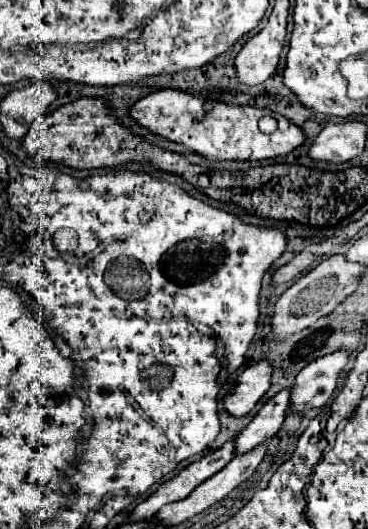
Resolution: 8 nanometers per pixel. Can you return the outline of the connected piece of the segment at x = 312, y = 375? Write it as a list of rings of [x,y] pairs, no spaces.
[[[340,348],[310,362],[292,386],[292,410],[324,406],[336,390],[336,384],[350,360],[350,352]]]

